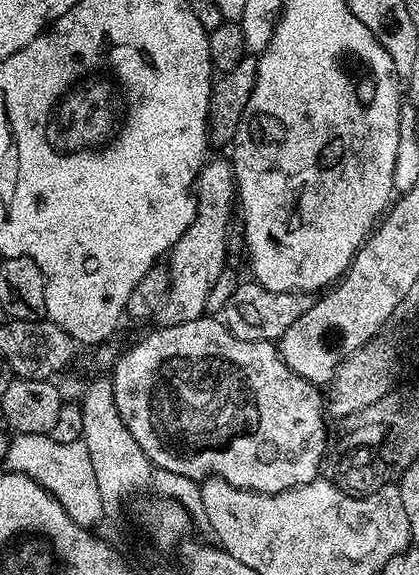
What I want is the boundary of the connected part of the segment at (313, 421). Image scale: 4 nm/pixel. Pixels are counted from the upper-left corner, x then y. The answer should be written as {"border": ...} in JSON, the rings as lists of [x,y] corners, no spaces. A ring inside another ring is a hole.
{"border":[[[203,315],[193,322],[181,326],[153,327],[145,337],[140,337],[128,350],[121,352],[111,366],[110,380],[113,387],[114,403],[129,428],[135,442],[149,457],[157,470],[177,473],[180,477],[189,477],[193,483],[199,483],[206,477],[220,477],[239,489],[249,489],[255,493],[281,493],[299,485],[309,485],[321,476],[325,464],[325,454],[330,446],[330,429],[326,424],[326,401],[321,390],[311,385],[302,375],[290,371],[280,357],[279,348],[271,341],[247,341],[238,339],[224,326],[223,320],[212,315]]]}

